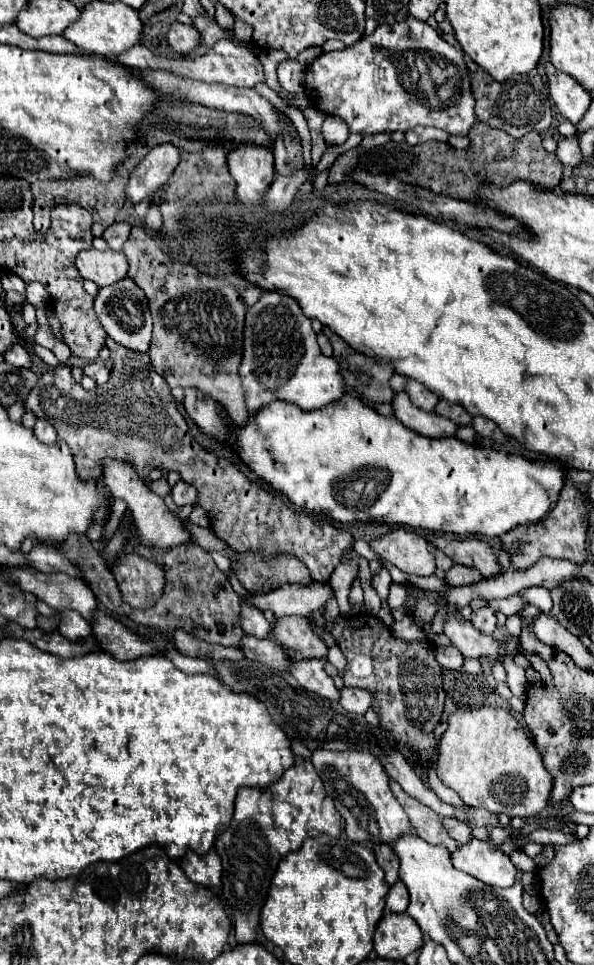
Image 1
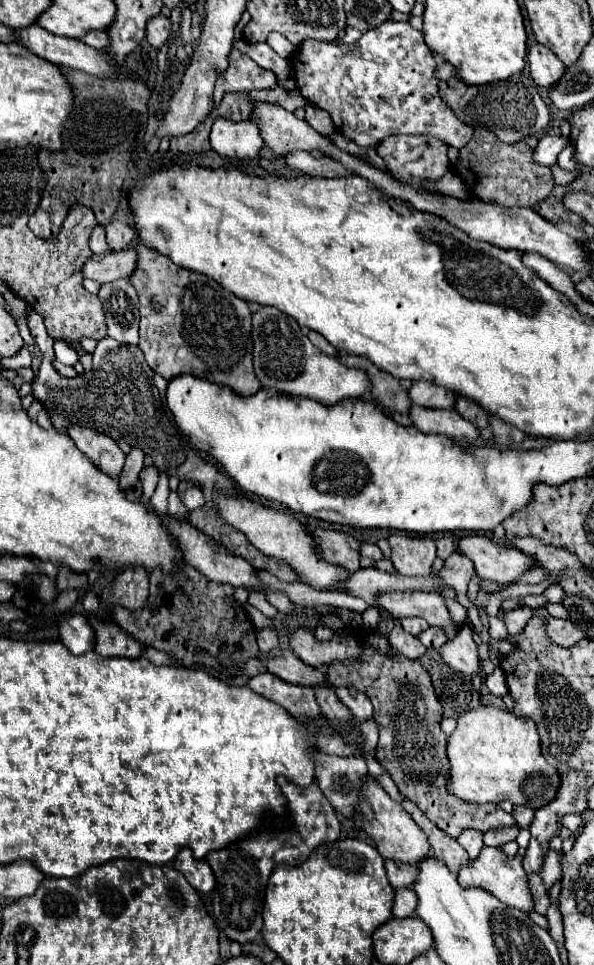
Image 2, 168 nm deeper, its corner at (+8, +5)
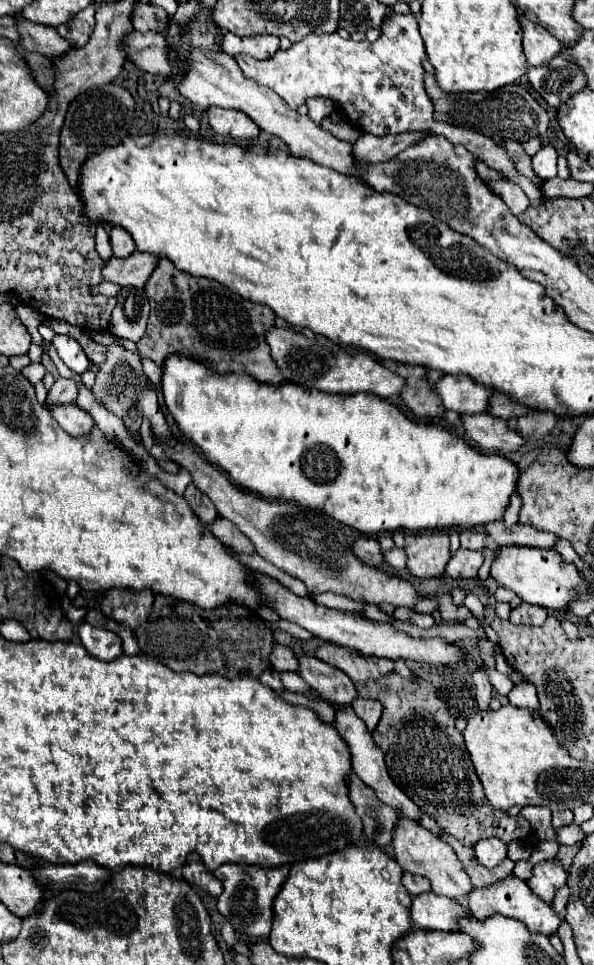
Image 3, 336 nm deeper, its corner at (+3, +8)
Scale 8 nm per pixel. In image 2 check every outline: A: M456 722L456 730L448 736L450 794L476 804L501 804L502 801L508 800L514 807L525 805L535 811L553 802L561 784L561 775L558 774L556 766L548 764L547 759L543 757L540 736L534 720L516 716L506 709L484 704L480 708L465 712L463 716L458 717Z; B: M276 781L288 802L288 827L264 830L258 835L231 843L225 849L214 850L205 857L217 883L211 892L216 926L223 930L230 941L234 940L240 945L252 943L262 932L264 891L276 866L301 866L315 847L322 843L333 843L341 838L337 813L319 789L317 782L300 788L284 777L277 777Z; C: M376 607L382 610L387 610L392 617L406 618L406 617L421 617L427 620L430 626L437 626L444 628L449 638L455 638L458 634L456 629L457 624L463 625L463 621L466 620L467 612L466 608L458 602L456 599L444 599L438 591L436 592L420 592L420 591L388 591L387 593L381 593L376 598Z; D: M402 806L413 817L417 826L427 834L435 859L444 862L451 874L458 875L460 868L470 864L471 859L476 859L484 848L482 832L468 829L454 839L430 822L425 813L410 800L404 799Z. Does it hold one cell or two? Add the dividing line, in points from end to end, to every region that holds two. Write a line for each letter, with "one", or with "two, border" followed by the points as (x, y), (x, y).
A: one
B: one
C: two, border (445, 599), (444, 605), (456, 624)
D: two, border (456, 838), (456, 841), (471, 858)

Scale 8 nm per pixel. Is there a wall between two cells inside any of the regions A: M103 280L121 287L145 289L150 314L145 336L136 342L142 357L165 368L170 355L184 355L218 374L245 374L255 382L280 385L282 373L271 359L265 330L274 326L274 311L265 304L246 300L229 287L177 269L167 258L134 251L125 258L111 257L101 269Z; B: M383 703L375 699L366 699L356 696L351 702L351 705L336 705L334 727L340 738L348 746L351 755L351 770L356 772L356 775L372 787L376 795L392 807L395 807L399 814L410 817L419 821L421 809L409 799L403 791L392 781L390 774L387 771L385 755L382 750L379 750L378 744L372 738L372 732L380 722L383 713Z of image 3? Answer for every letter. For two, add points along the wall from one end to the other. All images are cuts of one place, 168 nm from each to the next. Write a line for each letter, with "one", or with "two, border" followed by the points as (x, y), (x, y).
A: two, border (159, 258), (151, 273), (143, 287)
B: two, border (351, 705), (355, 714), (371, 732)

